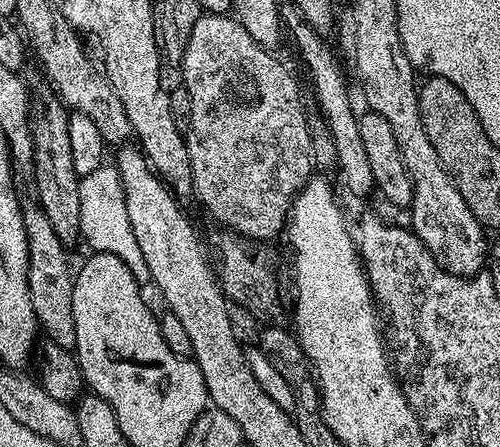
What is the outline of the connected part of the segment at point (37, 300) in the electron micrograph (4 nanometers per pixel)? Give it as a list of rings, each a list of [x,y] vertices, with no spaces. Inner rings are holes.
[[[39,204],[25,205],[24,227],[28,237],[28,283],[30,284],[30,304],[36,313],[36,321],[39,329],[48,336],[47,341],[60,346],[66,351],[71,351],[76,345],[76,333],[74,332],[74,316],[72,315],[72,283],[74,281],[73,267],[68,267],[68,262],[60,258],[62,247],[58,236],[54,236],[54,228],[50,228],[50,220],[46,220],[46,212],[42,212]]]

